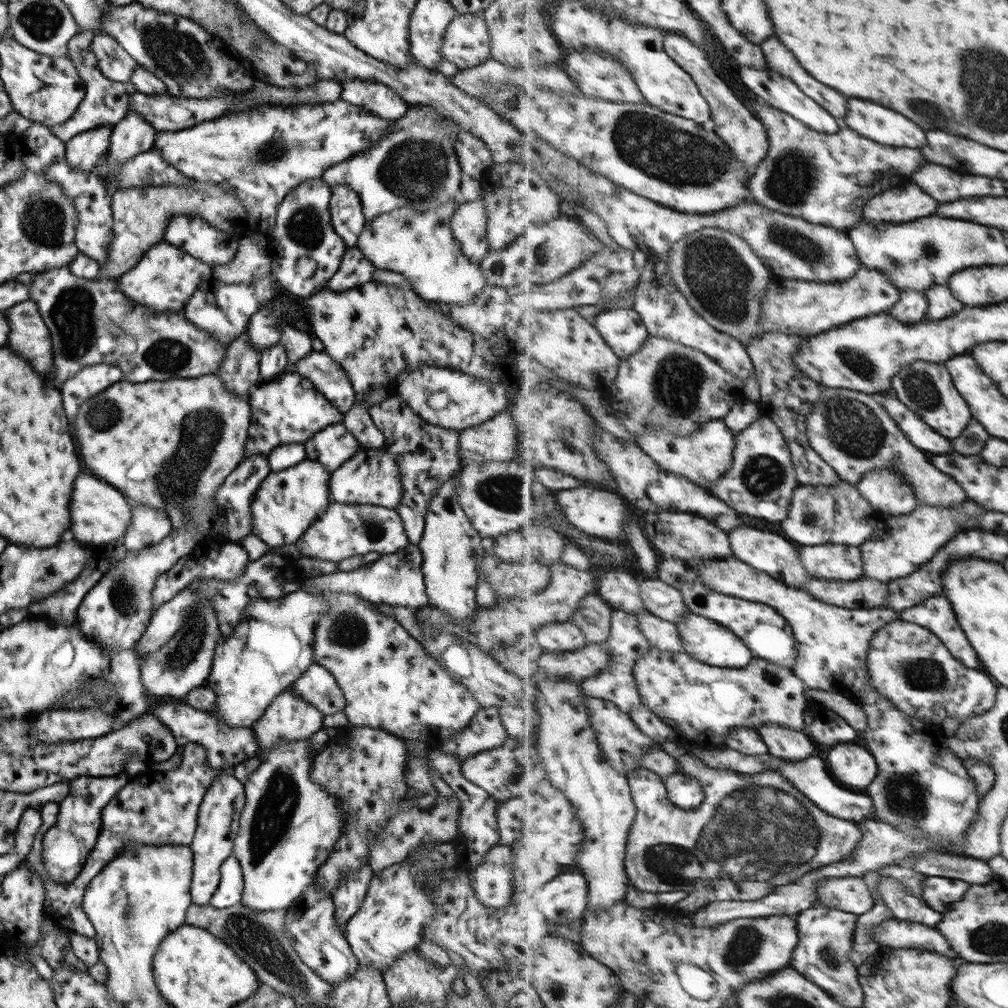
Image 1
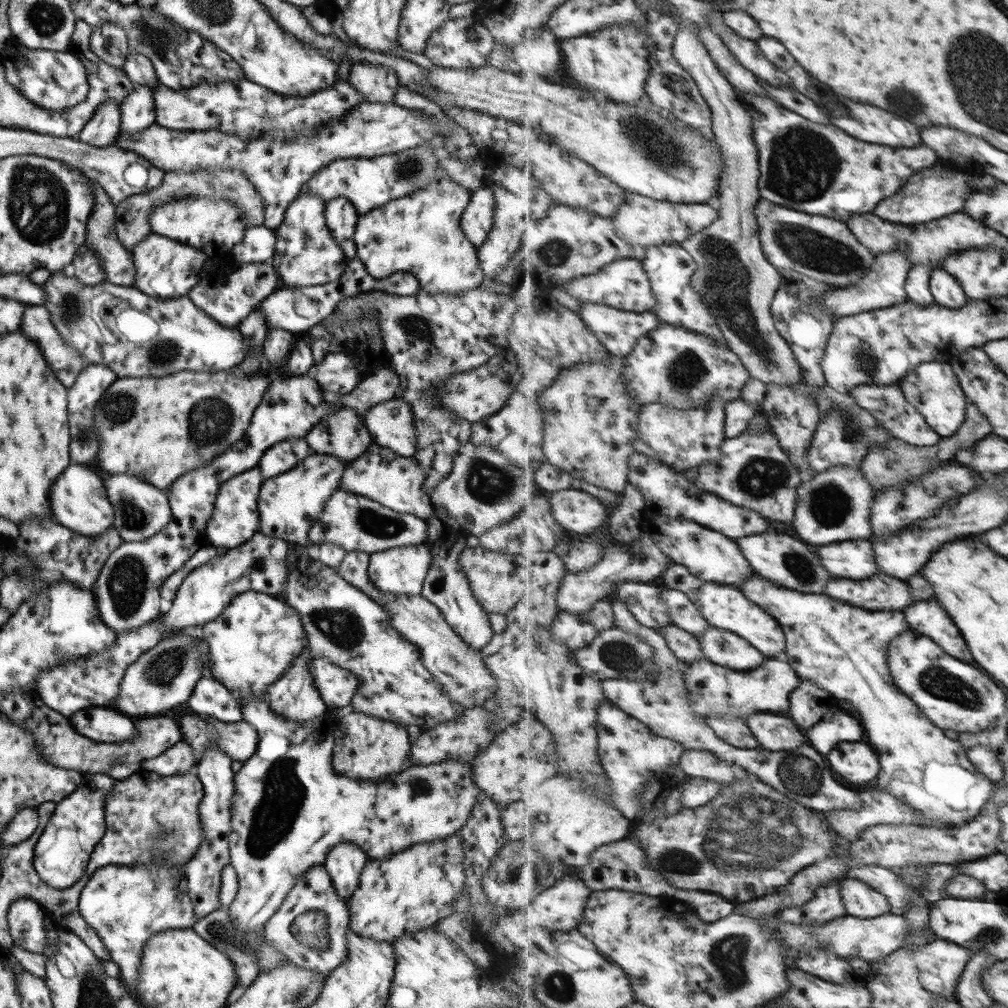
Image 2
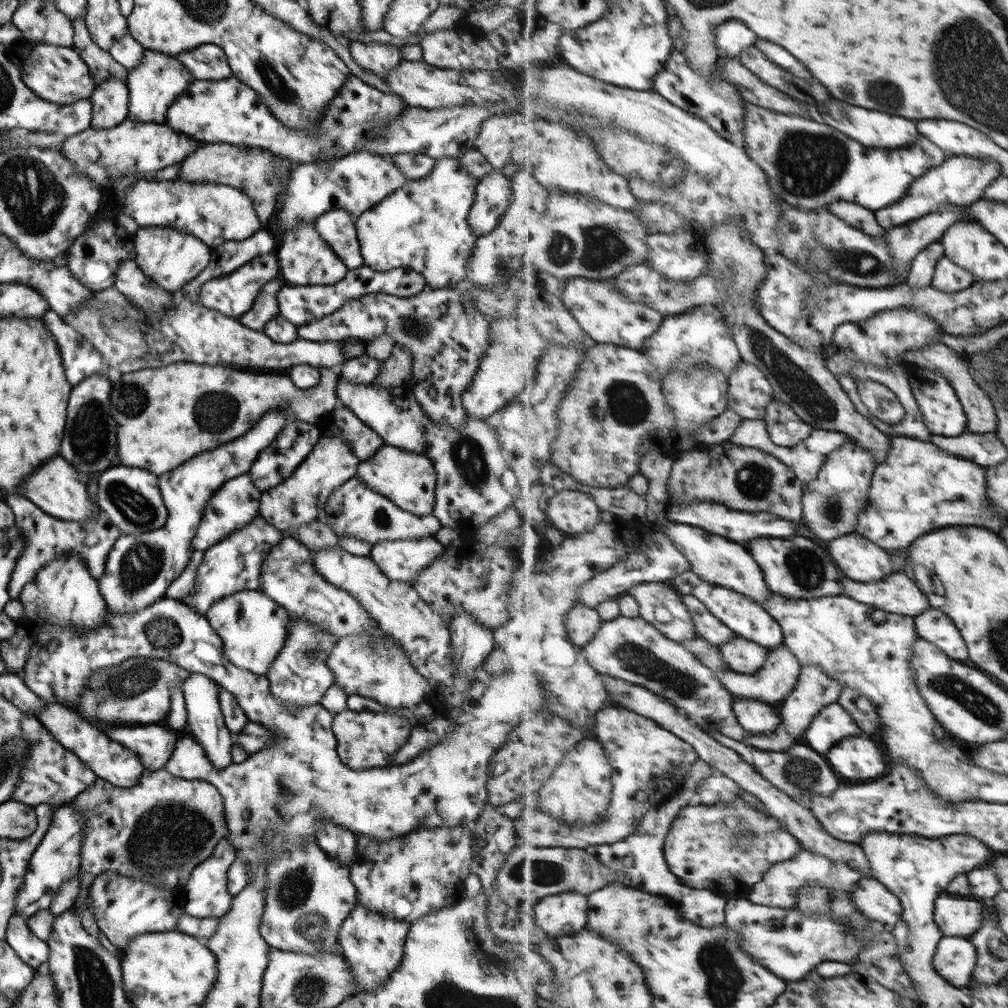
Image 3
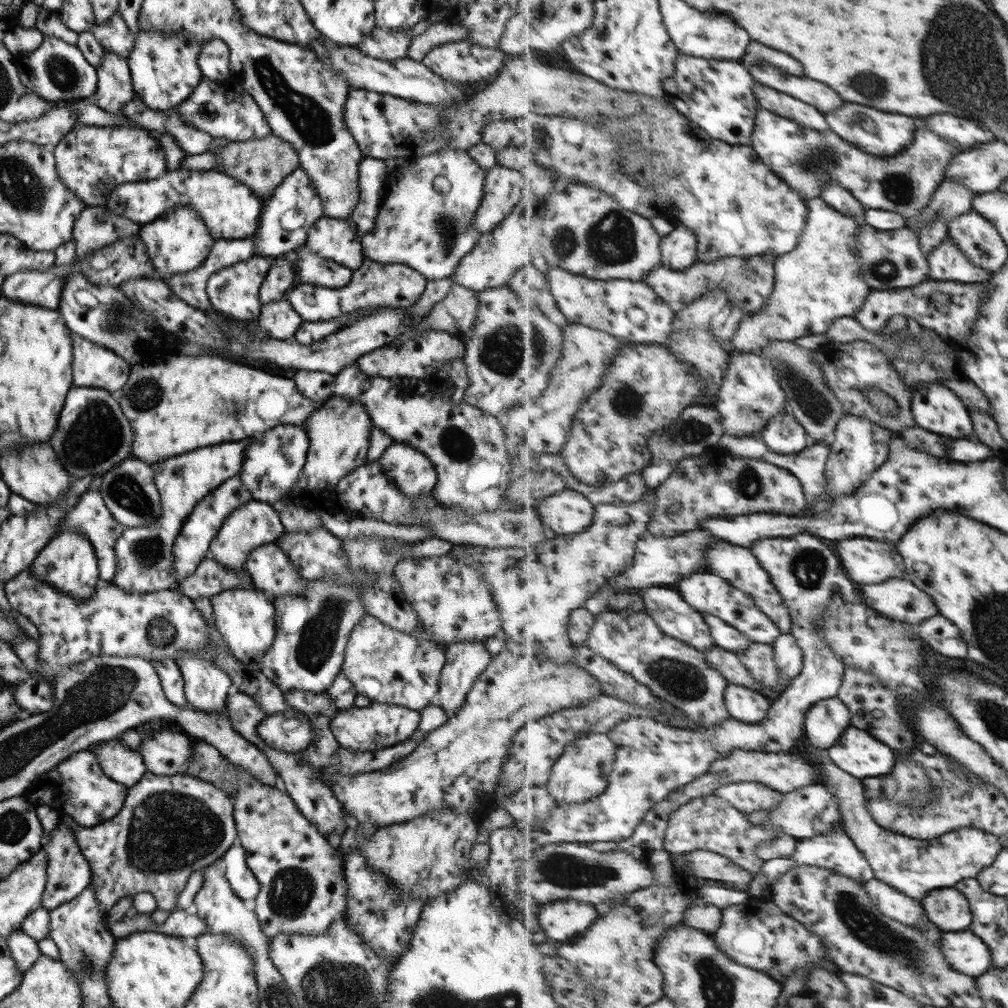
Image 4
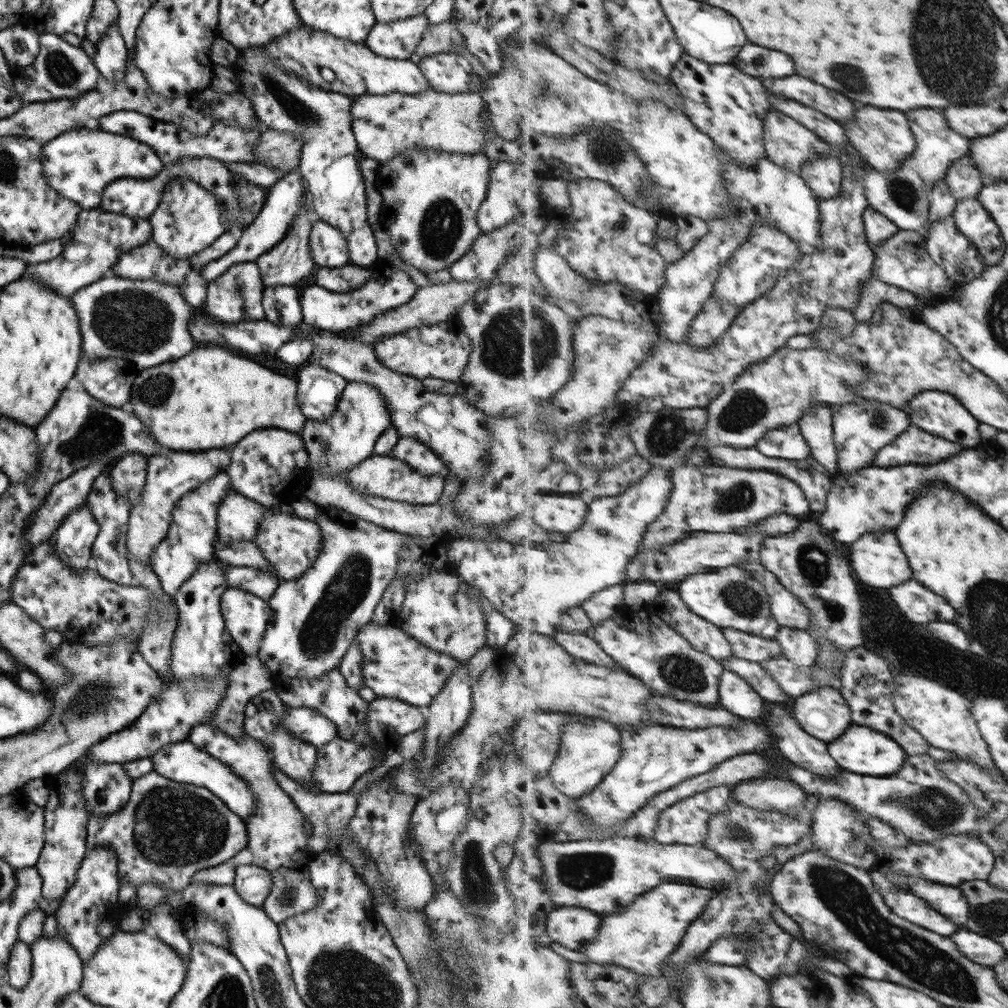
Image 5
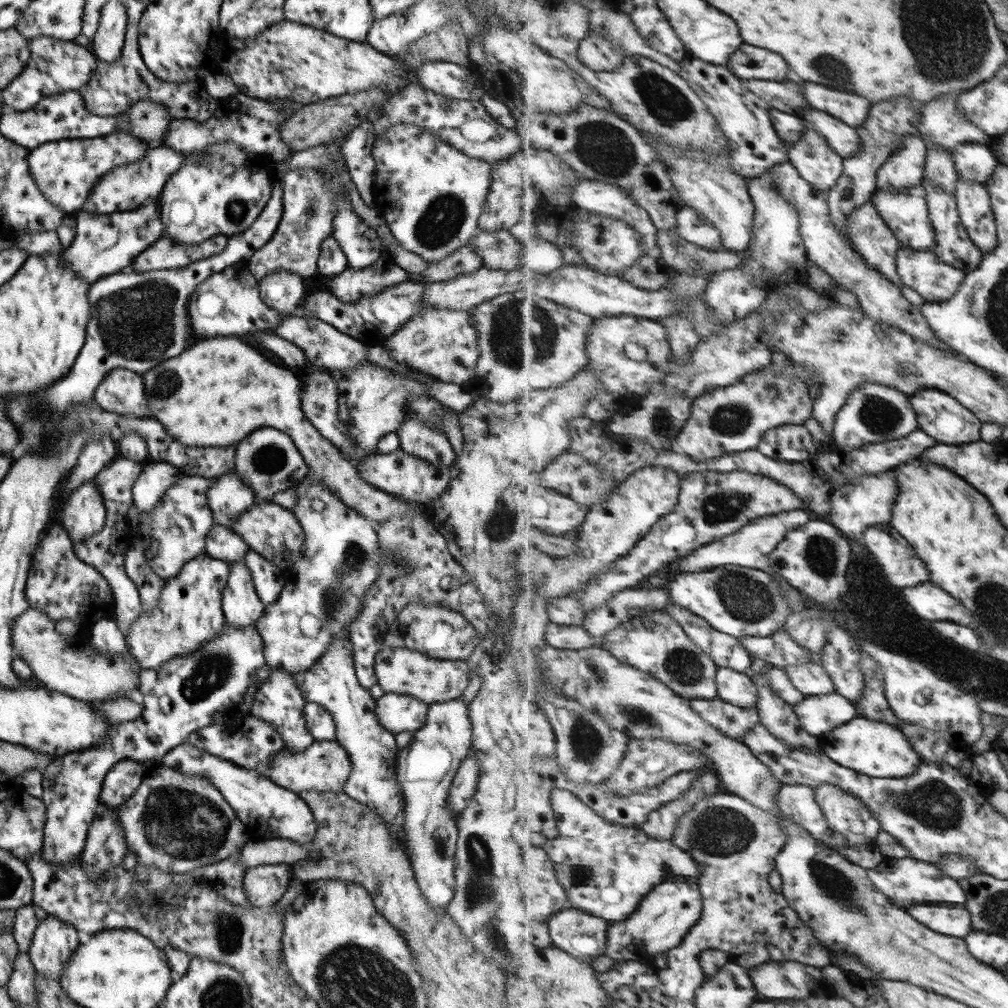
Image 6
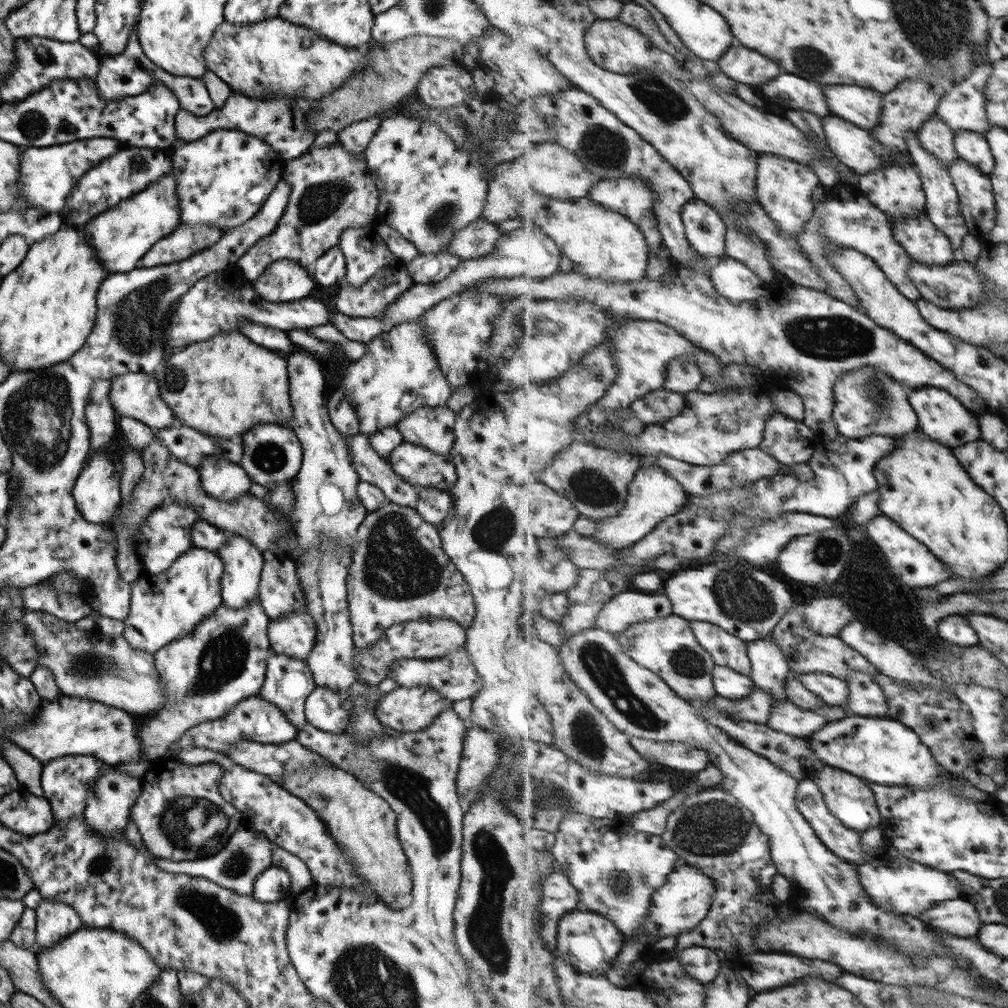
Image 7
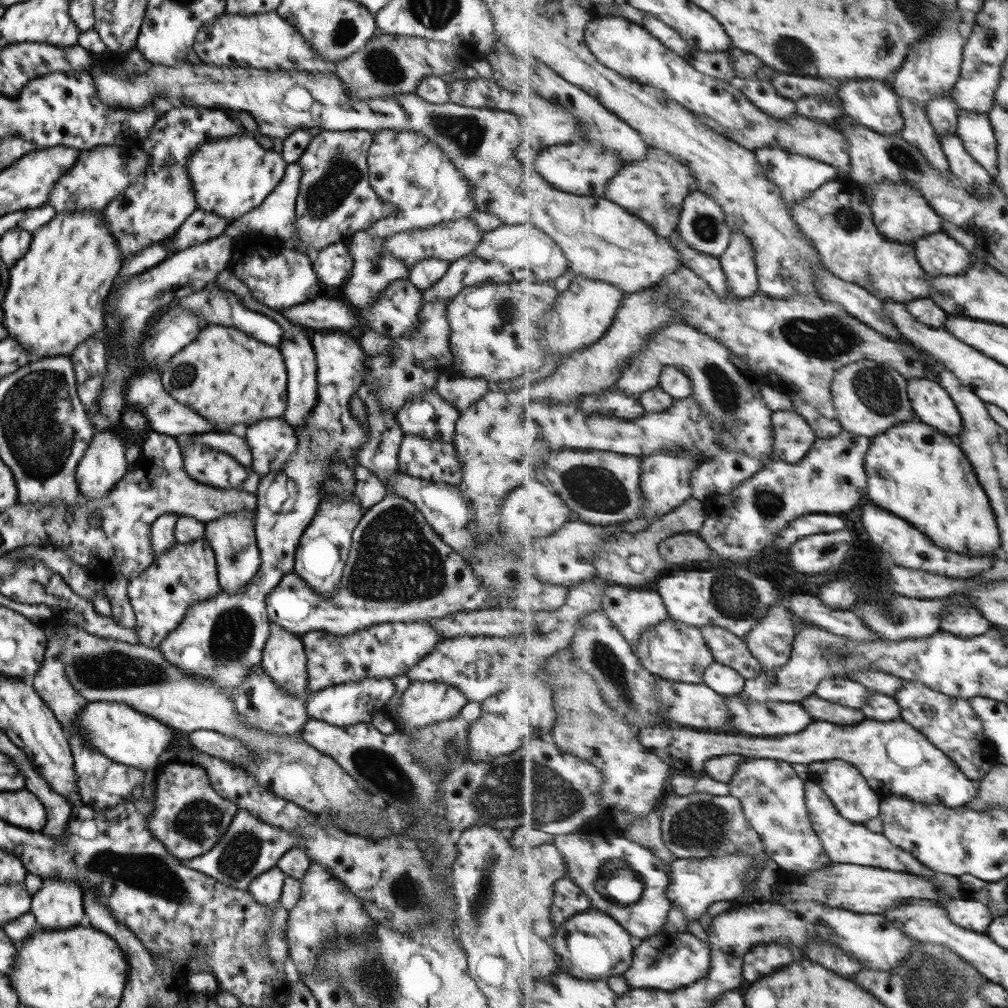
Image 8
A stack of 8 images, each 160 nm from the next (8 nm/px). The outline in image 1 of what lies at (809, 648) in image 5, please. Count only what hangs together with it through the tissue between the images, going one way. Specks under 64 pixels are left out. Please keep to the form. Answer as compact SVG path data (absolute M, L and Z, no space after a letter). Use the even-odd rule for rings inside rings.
M653 647L636 661L633 676L637 681L642 702L676 732L694 741L703 750L724 746L726 737L735 727L759 729L768 724L780 724L791 730L807 731L807 686L788 666L755 657L745 668L728 669L701 662L686 652L665 652Z

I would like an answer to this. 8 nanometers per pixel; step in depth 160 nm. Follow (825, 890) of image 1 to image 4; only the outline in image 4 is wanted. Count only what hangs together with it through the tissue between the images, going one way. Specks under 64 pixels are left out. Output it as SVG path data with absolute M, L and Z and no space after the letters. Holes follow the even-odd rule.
M873 878L864 884L875 906L889 918L893 918L909 925L910 927L923 928L933 923L929 918L926 910L923 910L921 902L917 899L903 894L894 886L889 886L886 882Z

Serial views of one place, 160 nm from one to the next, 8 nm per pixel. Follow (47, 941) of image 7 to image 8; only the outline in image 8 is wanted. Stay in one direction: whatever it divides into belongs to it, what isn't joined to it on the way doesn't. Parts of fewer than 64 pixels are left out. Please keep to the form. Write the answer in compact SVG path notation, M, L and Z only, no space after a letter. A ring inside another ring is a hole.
M43 879L37 893L30 897L28 911L45 930L75 927L85 915L81 888L74 882Z

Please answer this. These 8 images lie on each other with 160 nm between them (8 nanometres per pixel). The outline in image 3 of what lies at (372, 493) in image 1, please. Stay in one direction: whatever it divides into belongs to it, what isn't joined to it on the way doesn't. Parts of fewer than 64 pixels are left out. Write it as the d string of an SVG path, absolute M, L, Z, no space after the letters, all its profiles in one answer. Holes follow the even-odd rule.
M384 444L369 458L357 463L355 476L360 478L360 481L369 490L384 496L401 510L417 516L432 514L434 486L437 482L437 476L431 461L419 453L407 452Z

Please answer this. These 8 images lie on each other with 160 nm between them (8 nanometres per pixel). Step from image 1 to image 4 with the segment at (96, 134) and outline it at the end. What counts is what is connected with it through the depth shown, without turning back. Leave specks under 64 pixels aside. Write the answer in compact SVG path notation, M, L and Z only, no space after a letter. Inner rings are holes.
M105 52L96 68L94 105L111 114L122 114L123 105L134 95L126 59L114 52Z

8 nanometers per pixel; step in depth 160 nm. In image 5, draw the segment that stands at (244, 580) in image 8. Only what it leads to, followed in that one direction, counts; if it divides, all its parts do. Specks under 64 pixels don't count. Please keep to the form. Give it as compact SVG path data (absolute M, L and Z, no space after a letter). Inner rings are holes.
M229 587L220 596L223 623L242 657L256 657L267 625L266 611L262 598L241 589Z

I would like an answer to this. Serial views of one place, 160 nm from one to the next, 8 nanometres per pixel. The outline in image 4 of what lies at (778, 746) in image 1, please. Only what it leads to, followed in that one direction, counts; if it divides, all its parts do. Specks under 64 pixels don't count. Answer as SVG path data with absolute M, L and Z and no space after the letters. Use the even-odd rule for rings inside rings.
M729 684L725 696L731 716L747 724L759 725L771 711L772 704L763 694L745 686Z

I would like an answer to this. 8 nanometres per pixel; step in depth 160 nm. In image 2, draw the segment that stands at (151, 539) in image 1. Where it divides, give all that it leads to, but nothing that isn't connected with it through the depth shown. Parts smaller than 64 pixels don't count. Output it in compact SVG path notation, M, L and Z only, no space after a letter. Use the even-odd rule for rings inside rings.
M107 473L102 478L107 498L113 505L112 526L125 542L147 539L161 532L171 520L170 508L165 493L130 474Z

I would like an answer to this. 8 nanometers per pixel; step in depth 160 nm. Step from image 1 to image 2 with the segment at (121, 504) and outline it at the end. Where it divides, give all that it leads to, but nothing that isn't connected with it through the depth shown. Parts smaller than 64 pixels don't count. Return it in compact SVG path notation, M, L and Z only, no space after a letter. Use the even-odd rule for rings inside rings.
M67 466L63 470L63 476L53 482L51 486L51 508L52 518L55 523L80 534L81 536L97 536L105 532L114 519L113 505L106 495L102 478L87 470L87 466Z

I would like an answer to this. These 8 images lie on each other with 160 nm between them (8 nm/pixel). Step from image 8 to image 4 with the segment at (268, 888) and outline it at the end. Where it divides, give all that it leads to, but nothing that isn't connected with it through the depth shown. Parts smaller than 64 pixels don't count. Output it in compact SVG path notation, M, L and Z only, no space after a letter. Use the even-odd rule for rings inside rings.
M235 842L227 848L220 860L225 866L224 875L233 895L242 901L255 899L259 883L246 865L243 847Z

